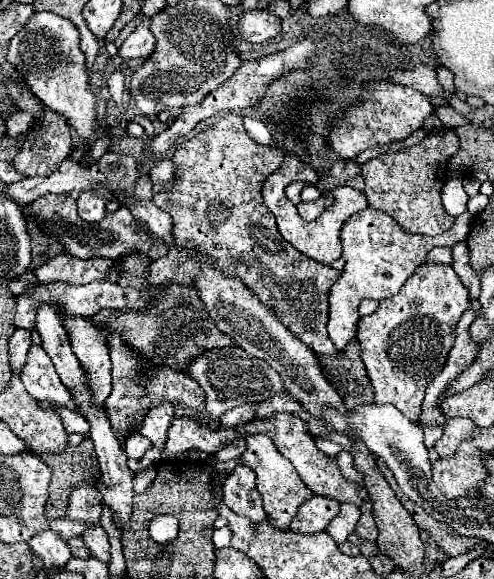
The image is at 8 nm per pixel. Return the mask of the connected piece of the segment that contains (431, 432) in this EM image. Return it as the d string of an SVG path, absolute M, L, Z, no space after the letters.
M443 414L443 424L425 424L423 426L423 434L425 434L425 448L433 448L437 444L437 440L441 440L443 430L445 430L445 422L451 420L449 416Z

